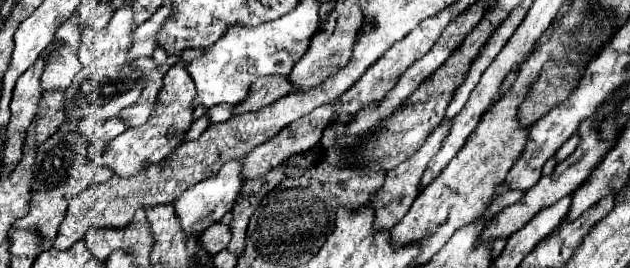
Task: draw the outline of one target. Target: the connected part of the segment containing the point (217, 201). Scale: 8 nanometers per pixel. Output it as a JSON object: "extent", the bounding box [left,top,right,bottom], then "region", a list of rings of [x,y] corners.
{"extent":[175,161,243,235],"region":[[[229,161],[223,165],[223,169],[219,171],[219,175],[215,177],[209,177],[197,185],[193,185],[191,189],[187,189],[175,203],[175,213],[181,221],[181,229],[185,229],[185,233],[193,235],[201,235],[209,225],[217,223],[225,213],[229,213],[235,205],[235,199],[237,199],[237,193],[243,185],[243,179],[241,179],[241,161]]]}

